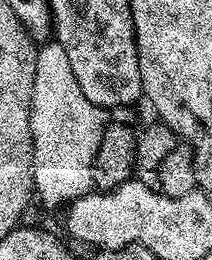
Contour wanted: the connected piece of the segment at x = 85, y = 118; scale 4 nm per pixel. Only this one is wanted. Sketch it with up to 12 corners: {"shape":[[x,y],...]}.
{"shape":[[66,49],[36,52],[32,186],[56,207],[91,195],[106,126]]}

